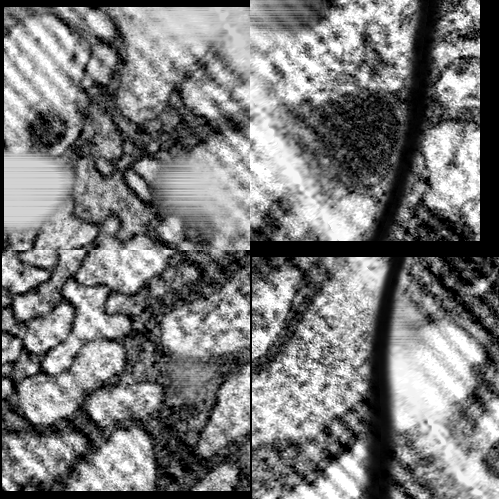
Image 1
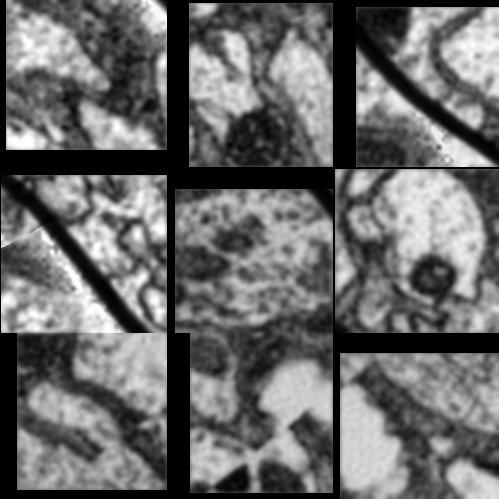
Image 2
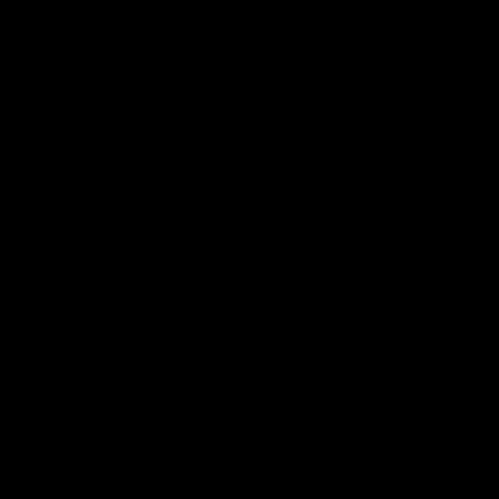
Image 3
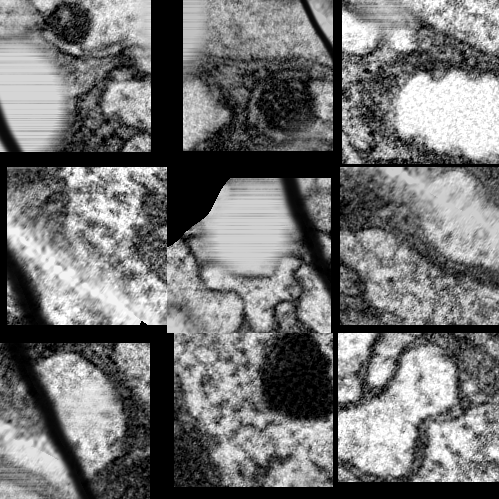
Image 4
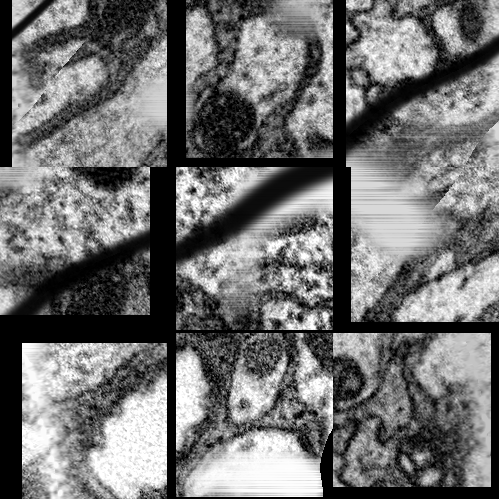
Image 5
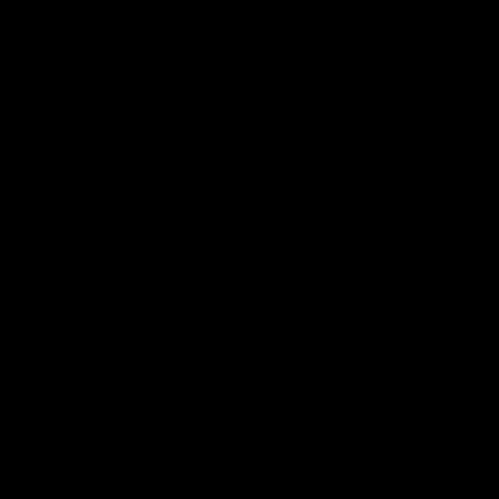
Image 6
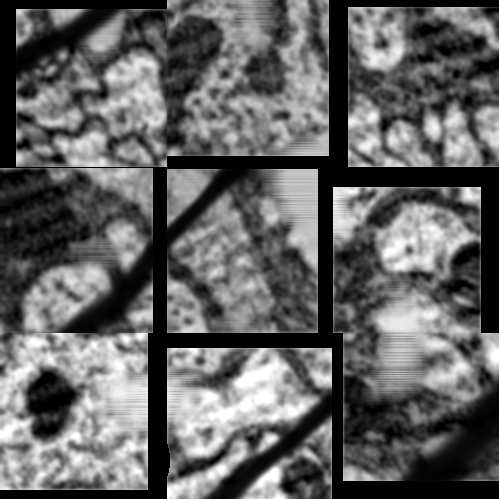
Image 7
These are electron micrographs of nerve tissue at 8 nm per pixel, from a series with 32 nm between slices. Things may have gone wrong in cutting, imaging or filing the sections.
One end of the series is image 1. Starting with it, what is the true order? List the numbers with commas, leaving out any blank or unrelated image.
1, 2, 4, 5, 7

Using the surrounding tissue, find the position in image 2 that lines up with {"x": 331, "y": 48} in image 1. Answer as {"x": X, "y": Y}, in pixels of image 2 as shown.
{"x": 375, "y": 78}

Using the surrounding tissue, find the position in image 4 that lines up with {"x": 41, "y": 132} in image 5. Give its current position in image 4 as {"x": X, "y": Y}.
{"x": 9, "y": 473}

